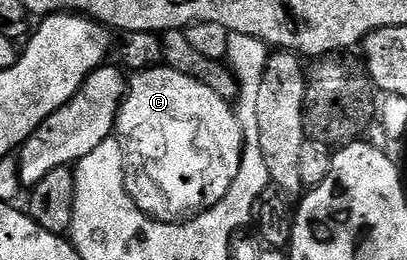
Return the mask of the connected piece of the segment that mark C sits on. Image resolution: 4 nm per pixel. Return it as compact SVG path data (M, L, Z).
M167 66L152 67L146 71L136 72L128 80L125 98L121 101L121 107L117 111L116 138L121 140L123 149L123 169L125 170L125 188L130 197L135 201L137 208L145 215L159 220L161 223L175 223L186 217L196 216L202 211L209 210L231 189L235 177L239 177L241 159L245 155L245 133L241 129L241 122L237 120L236 110L231 106L230 100L219 97L215 89L195 81L195 77L187 77L175 69Z

